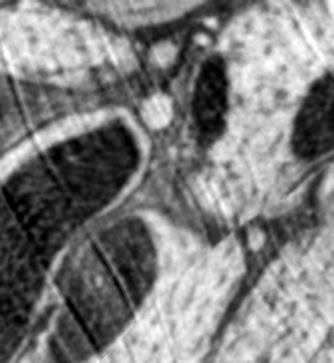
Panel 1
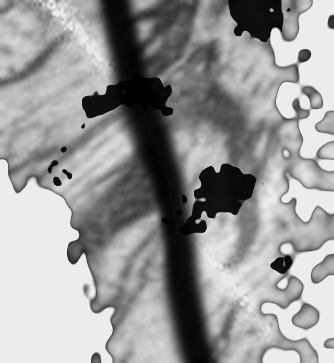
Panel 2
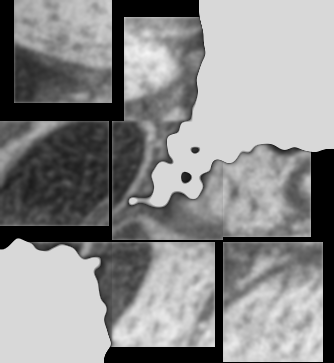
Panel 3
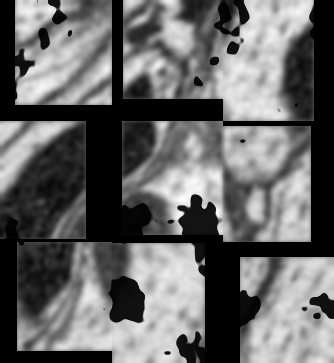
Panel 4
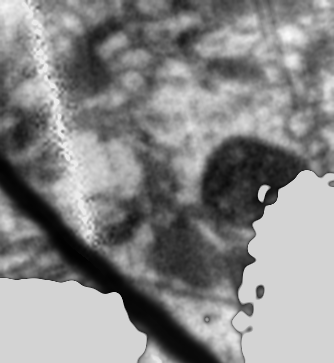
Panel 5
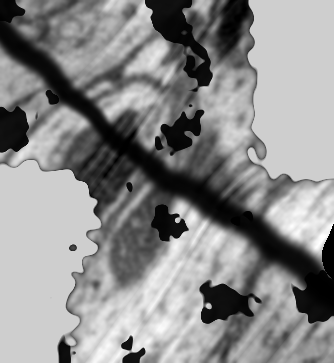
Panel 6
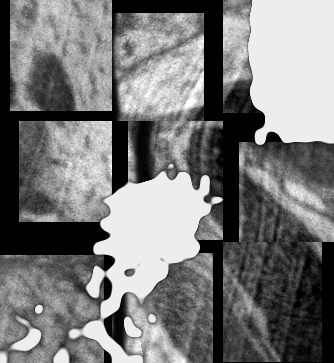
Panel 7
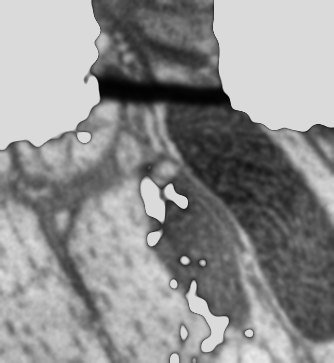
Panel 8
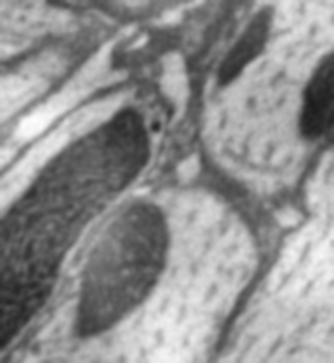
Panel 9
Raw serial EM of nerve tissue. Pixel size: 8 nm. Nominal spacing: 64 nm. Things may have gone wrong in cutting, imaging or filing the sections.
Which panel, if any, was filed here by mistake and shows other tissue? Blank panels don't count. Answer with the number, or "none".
5

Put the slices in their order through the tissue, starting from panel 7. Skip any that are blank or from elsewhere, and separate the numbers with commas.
7, 3, 1, 8, 9, 4, 6, 2

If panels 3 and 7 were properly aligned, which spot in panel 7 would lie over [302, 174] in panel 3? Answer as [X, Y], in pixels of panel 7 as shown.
[50, 131]

